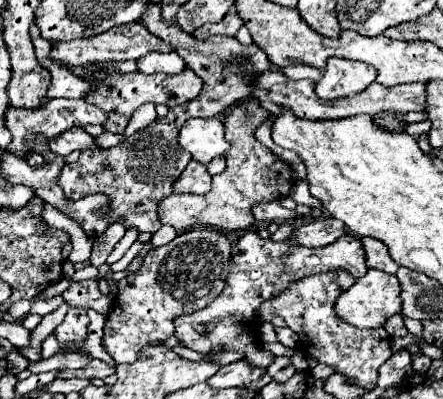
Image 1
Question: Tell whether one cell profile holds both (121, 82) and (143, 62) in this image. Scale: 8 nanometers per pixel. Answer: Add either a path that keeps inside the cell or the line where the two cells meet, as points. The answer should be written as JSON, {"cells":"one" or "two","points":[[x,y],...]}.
{"cells":"two","points":[[137,70],[140,73],[145,74],[165,73],[168,75],[175,75],[176,73],[181,73],[185,69],[185,66]]}

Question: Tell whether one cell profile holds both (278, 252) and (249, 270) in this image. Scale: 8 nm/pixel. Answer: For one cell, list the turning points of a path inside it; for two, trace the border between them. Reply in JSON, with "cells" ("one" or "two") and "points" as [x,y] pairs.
{"cells":"one","points":[[268,247],[258,253],[252,259]]}

